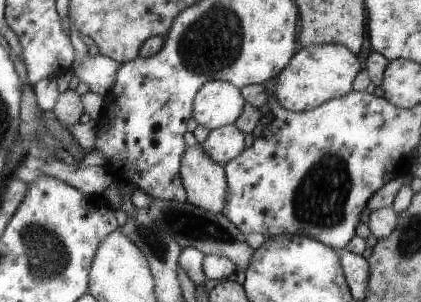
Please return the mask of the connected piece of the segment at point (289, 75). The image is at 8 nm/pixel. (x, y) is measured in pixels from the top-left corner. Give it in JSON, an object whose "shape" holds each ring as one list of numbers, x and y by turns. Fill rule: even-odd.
{"shape":[[325,43,303,47,296,52,294,59,276,76,272,95,288,111,296,113,320,107,331,99,347,95,352,90,352,80,362,70,358,58,346,45]]}

